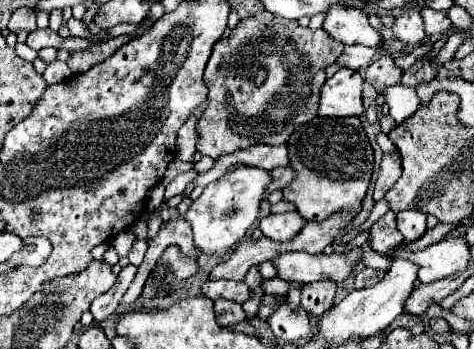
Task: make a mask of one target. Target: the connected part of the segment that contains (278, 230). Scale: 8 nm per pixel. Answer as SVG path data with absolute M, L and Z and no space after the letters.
M284 212L284 214L268 214L260 220L260 230L266 238L276 242L288 242L292 240L306 220L298 212Z

